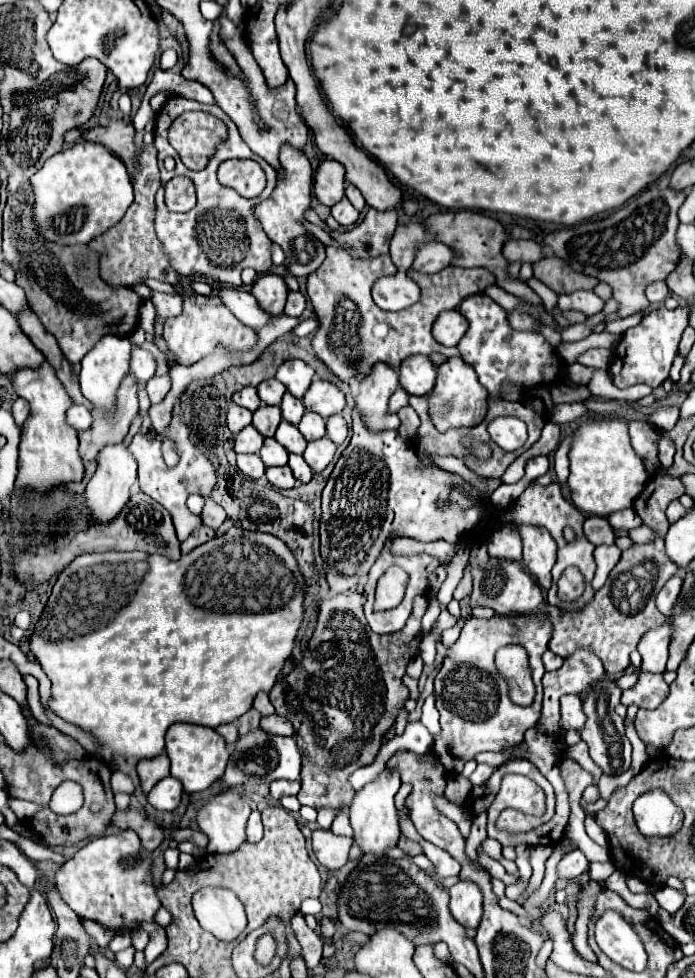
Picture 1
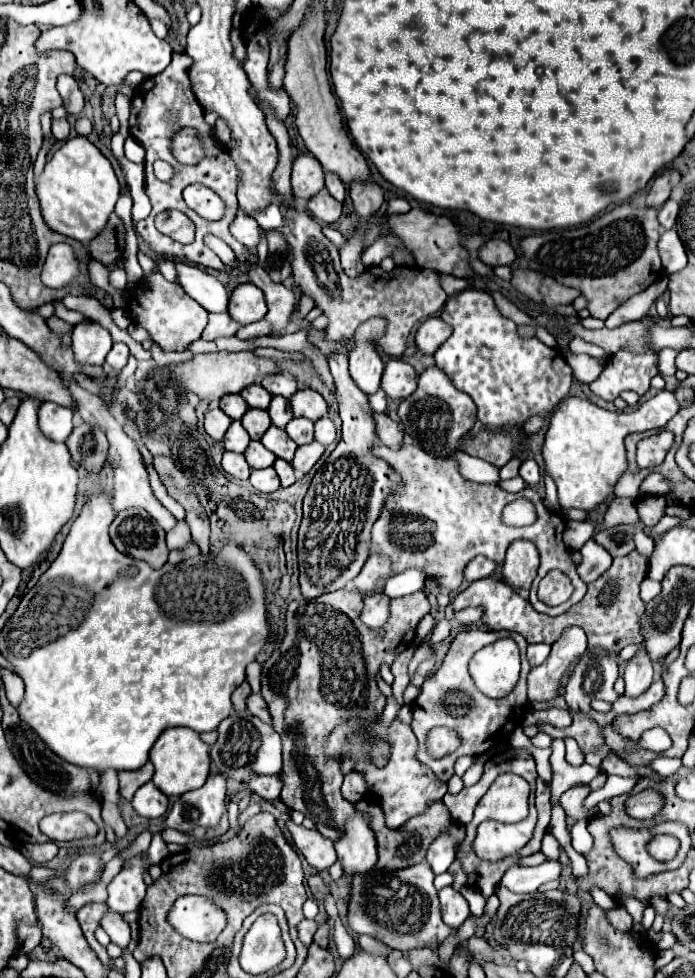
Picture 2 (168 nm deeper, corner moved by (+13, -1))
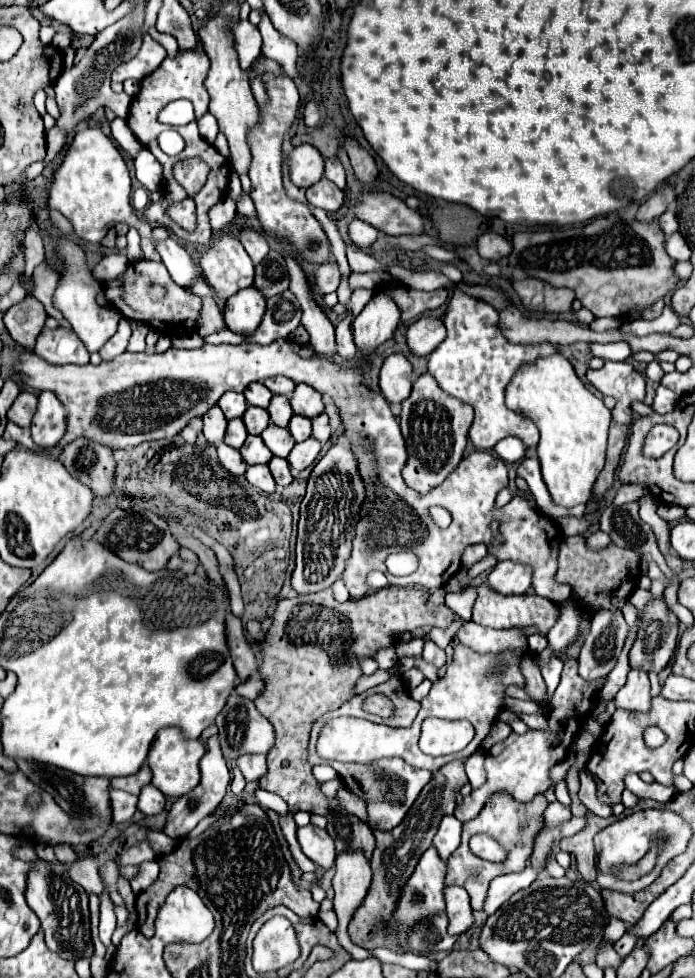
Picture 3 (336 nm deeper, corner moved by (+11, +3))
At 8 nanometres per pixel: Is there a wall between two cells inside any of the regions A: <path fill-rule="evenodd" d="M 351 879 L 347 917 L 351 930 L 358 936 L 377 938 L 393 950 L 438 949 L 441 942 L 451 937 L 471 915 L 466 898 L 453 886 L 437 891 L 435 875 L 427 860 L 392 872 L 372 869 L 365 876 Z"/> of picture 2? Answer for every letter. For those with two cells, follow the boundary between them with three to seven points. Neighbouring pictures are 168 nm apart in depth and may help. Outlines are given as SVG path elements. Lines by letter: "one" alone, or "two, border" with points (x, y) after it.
A: two, border (437, 891), (441, 918), (449, 927), (455, 930)

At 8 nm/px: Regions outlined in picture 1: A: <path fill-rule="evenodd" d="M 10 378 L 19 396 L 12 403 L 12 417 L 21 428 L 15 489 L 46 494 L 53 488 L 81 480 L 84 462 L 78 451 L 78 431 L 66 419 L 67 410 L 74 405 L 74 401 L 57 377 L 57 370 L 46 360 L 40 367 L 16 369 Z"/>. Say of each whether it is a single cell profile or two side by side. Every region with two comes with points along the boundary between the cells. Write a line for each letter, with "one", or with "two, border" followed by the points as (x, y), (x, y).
A: two, border (18, 398), (22, 397), (29, 406), (27, 418), (21, 428)

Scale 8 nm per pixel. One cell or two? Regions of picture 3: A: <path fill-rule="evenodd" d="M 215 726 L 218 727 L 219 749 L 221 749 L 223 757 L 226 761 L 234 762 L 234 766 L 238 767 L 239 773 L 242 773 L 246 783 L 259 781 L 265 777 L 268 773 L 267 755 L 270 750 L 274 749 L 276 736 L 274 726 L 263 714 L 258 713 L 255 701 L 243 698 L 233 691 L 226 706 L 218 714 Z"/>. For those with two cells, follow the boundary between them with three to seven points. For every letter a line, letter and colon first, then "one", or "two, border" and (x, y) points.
A: two, border (266, 755), (258, 753), (245, 754), (234, 762)

